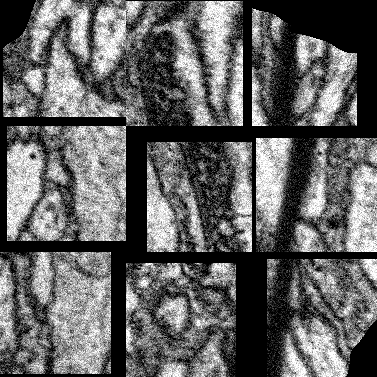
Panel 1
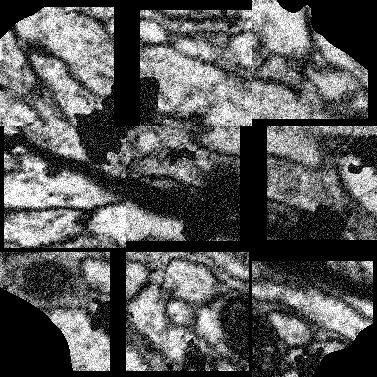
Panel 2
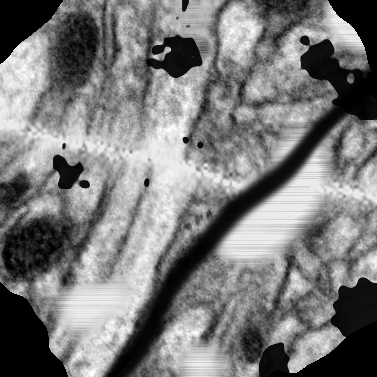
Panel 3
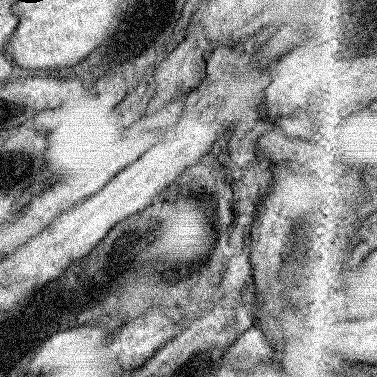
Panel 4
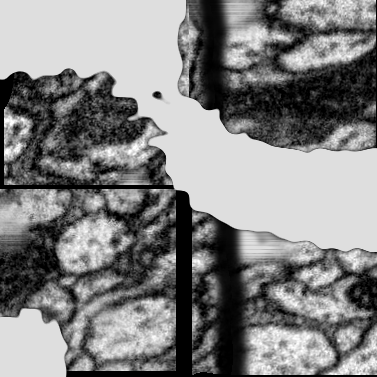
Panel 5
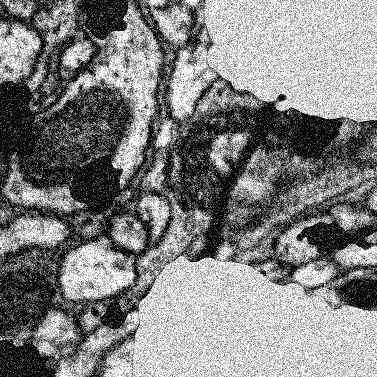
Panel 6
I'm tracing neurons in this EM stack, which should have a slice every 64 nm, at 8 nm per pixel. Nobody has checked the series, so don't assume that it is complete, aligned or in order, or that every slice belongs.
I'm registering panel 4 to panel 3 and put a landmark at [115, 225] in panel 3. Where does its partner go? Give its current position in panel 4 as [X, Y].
[90, 181]

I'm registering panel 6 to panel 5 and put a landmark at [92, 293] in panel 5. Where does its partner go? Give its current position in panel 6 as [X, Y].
[90, 325]

